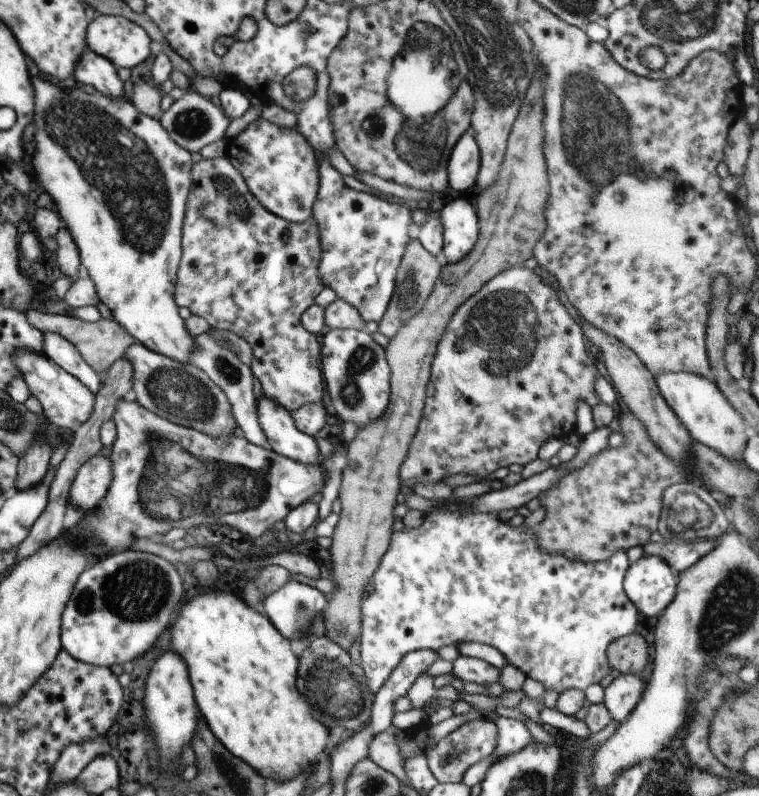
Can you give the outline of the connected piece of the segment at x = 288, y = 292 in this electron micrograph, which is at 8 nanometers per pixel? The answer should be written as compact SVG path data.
M225 157L213 159L201 159L192 168L192 186L187 196L185 217L182 229L182 258L177 270L176 290L174 298L179 306L186 306L192 315L204 318L212 329L230 330L244 338L253 350L251 369L253 376L260 381L263 396L278 402L280 406L286 408L288 412L294 412L304 404L318 404L324 398L324 384L322 384L321 371L321 336L308 332L301 321L303 312L315 304L315 298L326 288L318 274L318 264L322 258L322 246L320 246L320 232L318 222L310 217L306 222L293 223L270 214L257 198L252 196L250 190L244 182L242 175L234 168L233 164Z

